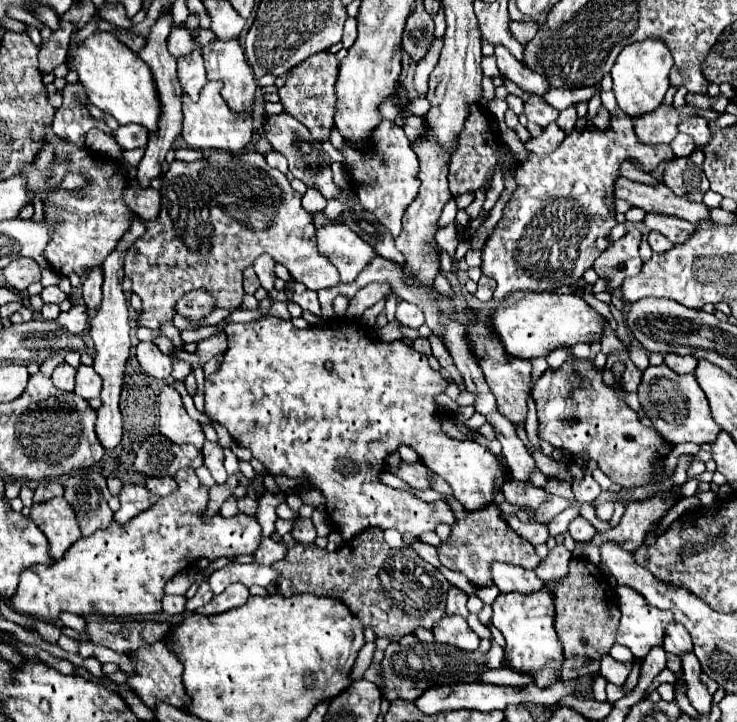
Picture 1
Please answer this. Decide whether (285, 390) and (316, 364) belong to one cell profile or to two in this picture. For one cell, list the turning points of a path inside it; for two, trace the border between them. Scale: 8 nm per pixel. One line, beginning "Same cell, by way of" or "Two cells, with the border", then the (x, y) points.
Same cell, by way of (302, 379)

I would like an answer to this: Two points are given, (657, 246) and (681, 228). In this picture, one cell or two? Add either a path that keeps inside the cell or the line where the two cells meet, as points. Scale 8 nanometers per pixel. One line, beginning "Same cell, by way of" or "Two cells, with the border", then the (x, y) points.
Two cells, with the border (651, 231), (661, 232), (662, 234), (664, 234), (664, 236), (666, 236), (666, 238), (670, 242), (673, 242), (675, 245)

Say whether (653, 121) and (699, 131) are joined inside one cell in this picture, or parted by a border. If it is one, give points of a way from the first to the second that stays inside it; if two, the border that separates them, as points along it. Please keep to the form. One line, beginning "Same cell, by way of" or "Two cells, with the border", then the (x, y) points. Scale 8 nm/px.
Two cells, with the border (678, 132), (677, 127), (679, 121), (682, 118), (691, 115), (702, 115), (705, 116), (705, 119), (708, 119), (709, 121)

